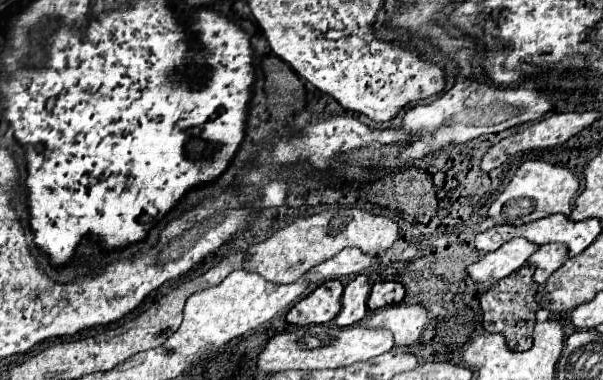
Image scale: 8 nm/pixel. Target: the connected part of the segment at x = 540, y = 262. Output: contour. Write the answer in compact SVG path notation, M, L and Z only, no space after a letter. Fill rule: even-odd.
M558 243L542 245L542 247L528 259L528 263L536 267L536 271L534 271L534 281L536 281L538 285L544 285L546 279L548 279L558 267L562 267L566 259L568 259L568 249L564 249L564 245L558 245Z

